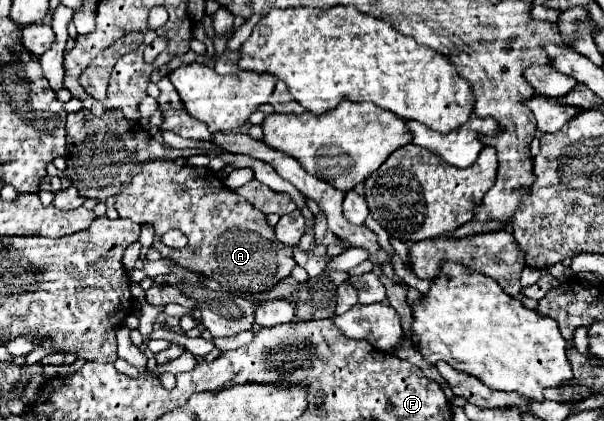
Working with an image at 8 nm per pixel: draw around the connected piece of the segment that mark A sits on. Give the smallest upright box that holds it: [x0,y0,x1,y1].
[115,160,295,292]

